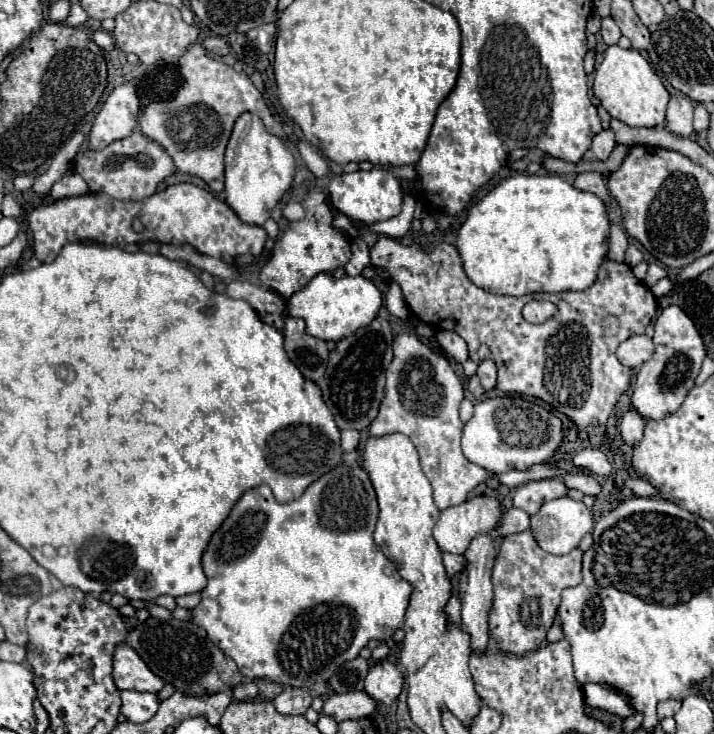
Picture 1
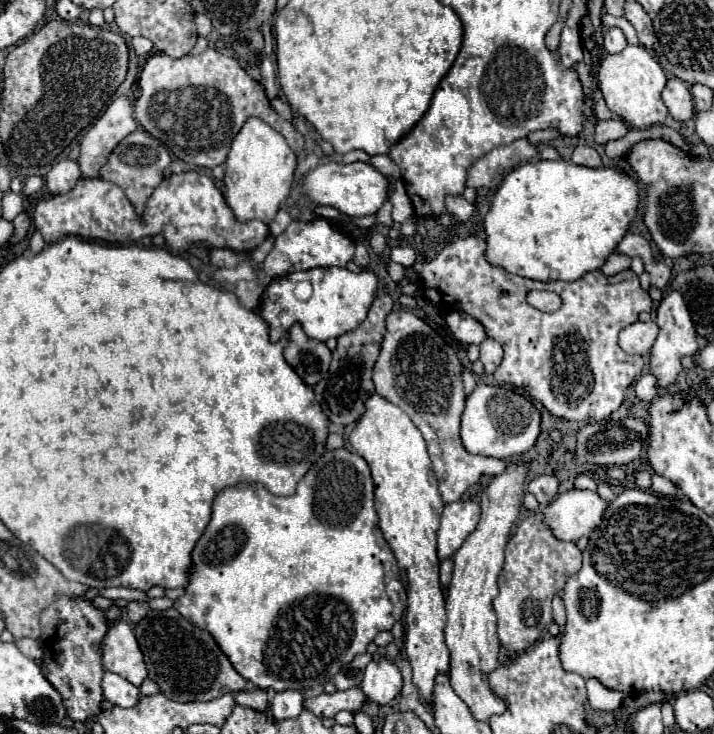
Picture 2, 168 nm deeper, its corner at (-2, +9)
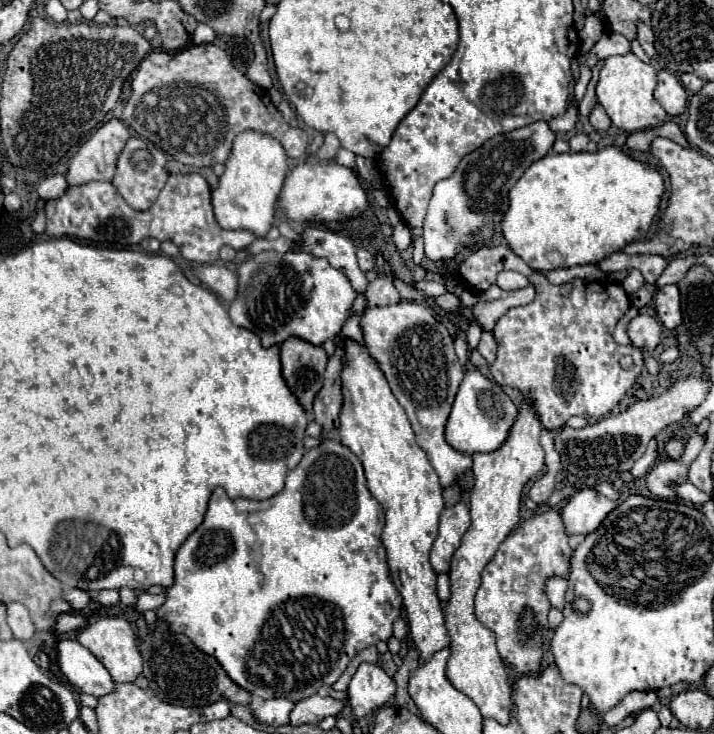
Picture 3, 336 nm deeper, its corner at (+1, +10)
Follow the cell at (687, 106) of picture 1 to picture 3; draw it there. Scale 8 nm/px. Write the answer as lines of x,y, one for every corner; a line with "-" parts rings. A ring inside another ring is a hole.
659,71
655,99
673,117
681,115
685,111
685,107
687,107
687,91
683,89
679,77
675,73
671,73
671,71

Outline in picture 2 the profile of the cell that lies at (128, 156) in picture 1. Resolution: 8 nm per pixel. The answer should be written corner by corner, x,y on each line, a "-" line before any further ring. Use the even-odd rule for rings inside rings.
136,130
116,146
116,150
108,158
106,166
102,168
102,178
118,184
126,192
132,206
142,212
148,198
152,196
152,190
164,180
164,168
170,162
172,162
172,158
170,158
166,146
162,146
162,142
158,142
146,130

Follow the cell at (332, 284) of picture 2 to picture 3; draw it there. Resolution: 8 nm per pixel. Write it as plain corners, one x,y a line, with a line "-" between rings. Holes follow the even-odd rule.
263,251
243,261
237,273
239,293
229,305
231,321
257,333
263,347
281,345
289,335
311,341
313,345
337,339
357,297
343,271
333,269
327,259
315,259
309,253

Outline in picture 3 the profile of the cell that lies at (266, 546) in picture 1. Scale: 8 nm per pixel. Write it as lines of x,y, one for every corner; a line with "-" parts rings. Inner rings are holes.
323,439
319,447
309,449
303,461
291,473
287,473
285,489
273,495
271,499
265,499
265,501
255,501
255,499
245,499
245,497
231,499
221,487
213,491
205,521
187,537
187,541
177,551
175,583
165,591
167,601
157,609
157,617
161,621
167,621
171,629
175,629
177,633
187,633
187,637
191,637
191,641
195,641
195,645
199,645
203,653
213,655
223,665
227,675
249,693
259,695
263,699
267,697
287,697
291,701
307,699
315,695
323,685
333,685
339,679
339,675
345,671
347,663
365,647
375,645
377,641
387,641
393,635
391,625
401,615
403,599
391,581
385,547
381,543
383,525
385,525
383,507
377,503
377,499
371,497
365,485
363,467
357,455
337,441

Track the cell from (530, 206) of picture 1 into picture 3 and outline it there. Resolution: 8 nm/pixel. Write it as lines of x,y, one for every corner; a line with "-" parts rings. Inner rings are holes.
605,147
597,153
547,153
543,159
531,163
523,177
511,187
509,207
501,219
501,231
509,249
535,271
599,263
649,231
651,221
659,211
661,195
663,177
657,169
631,159
621,149

